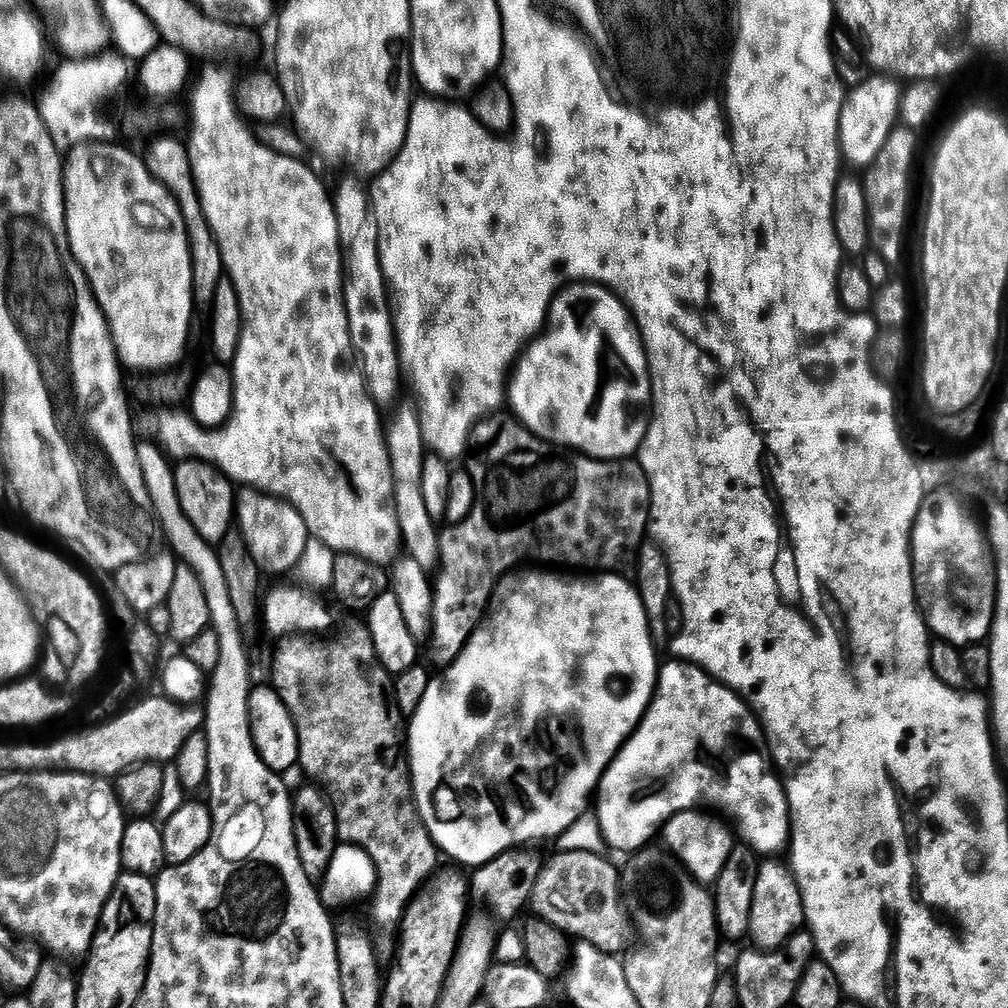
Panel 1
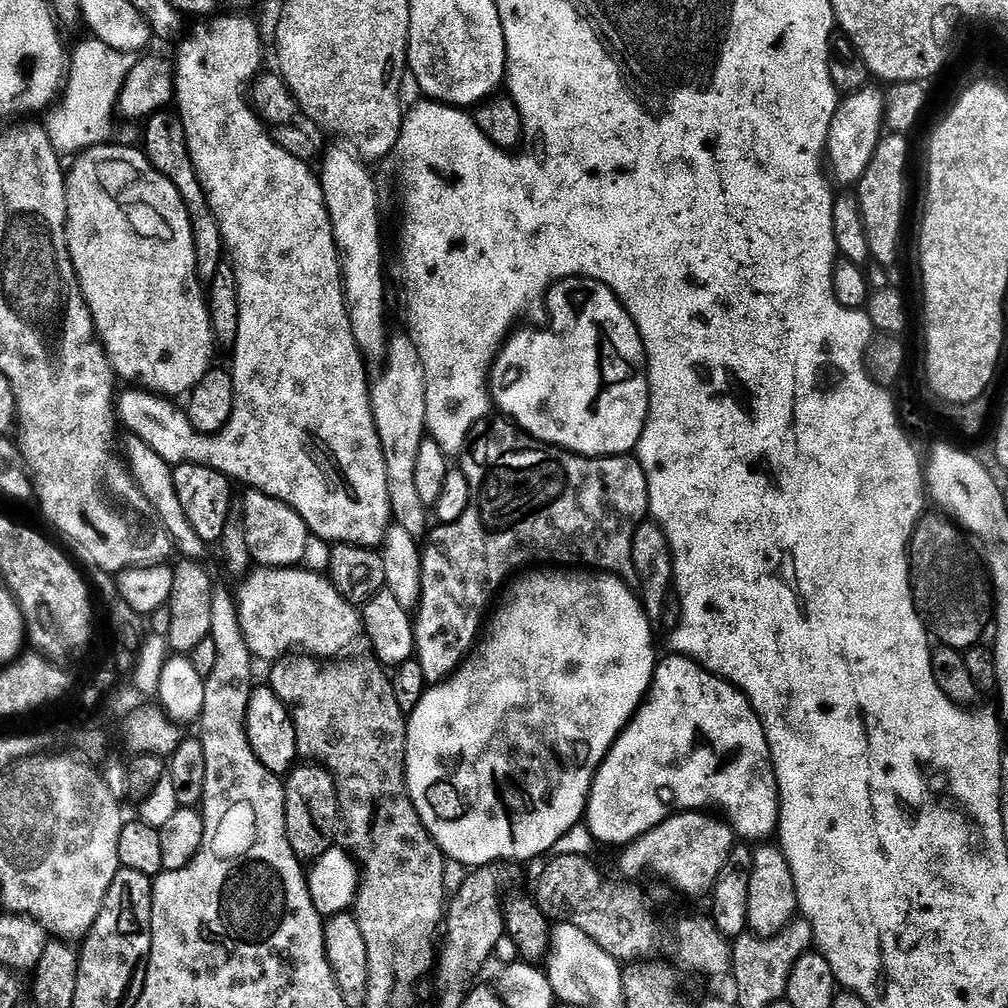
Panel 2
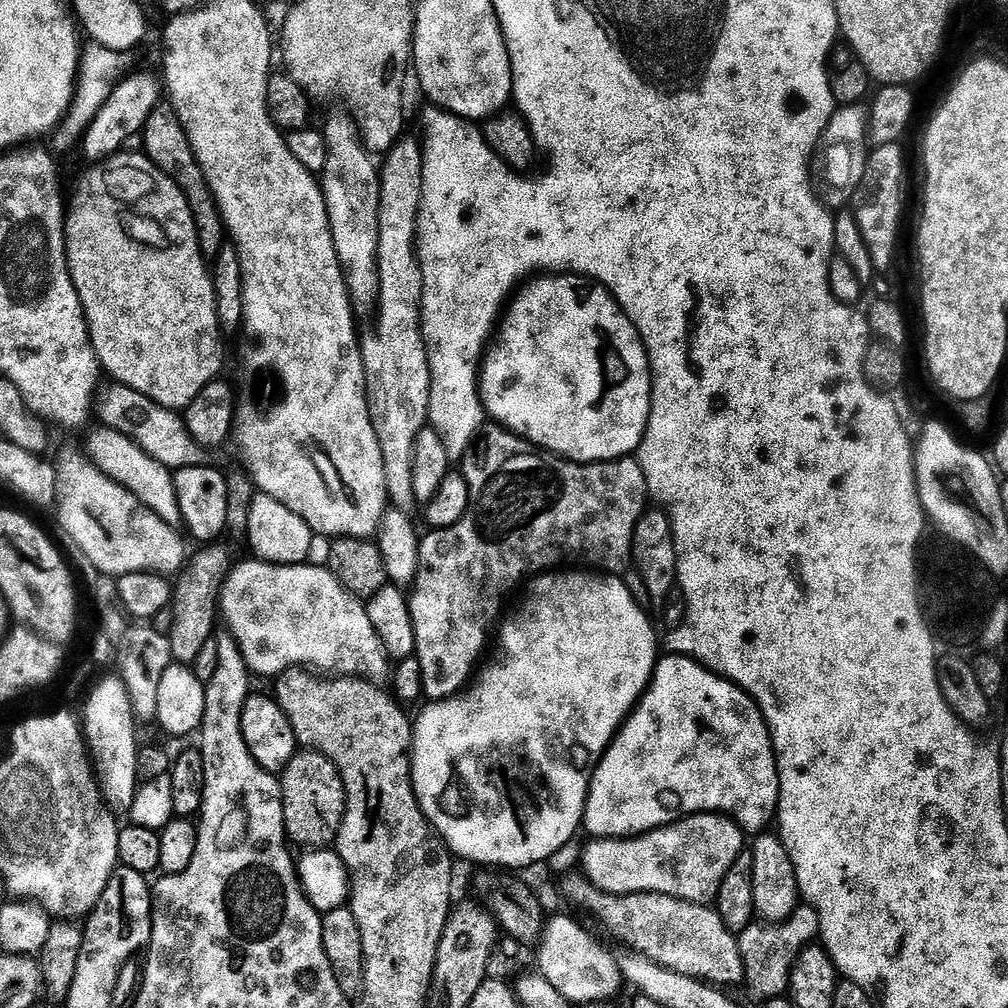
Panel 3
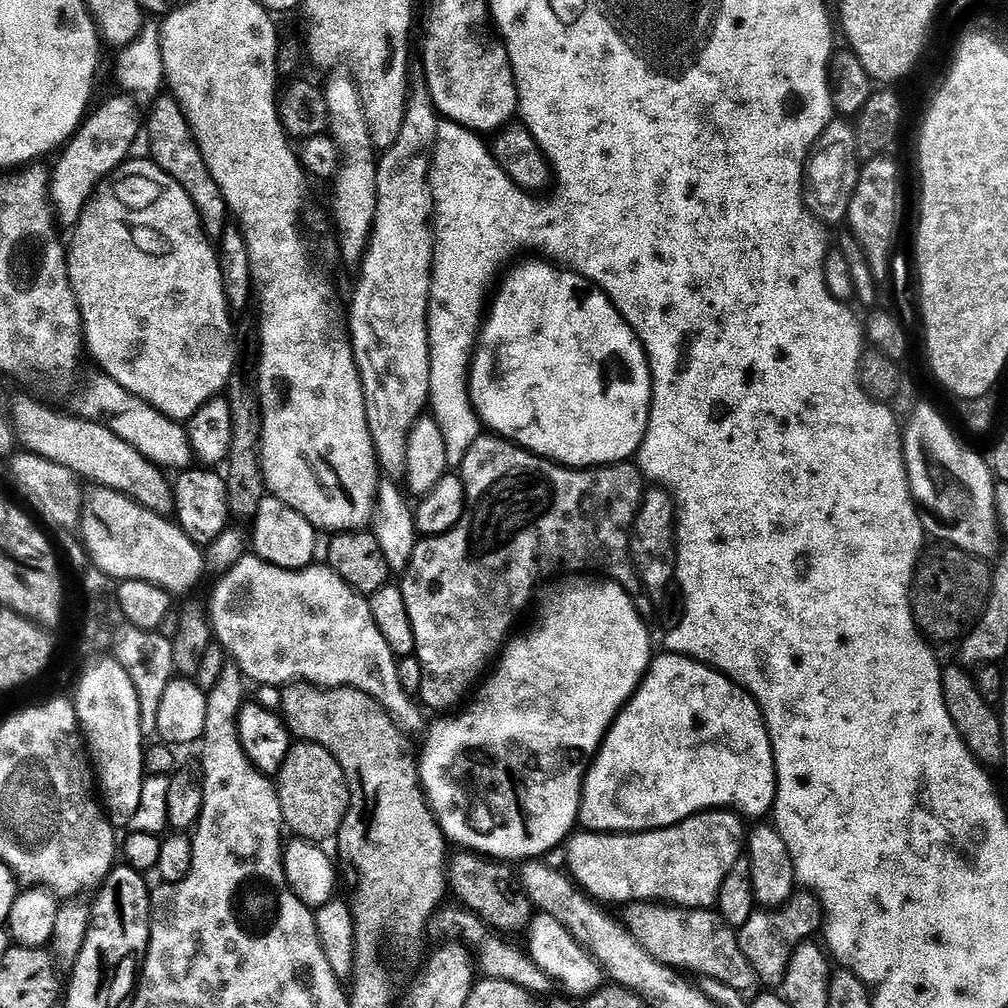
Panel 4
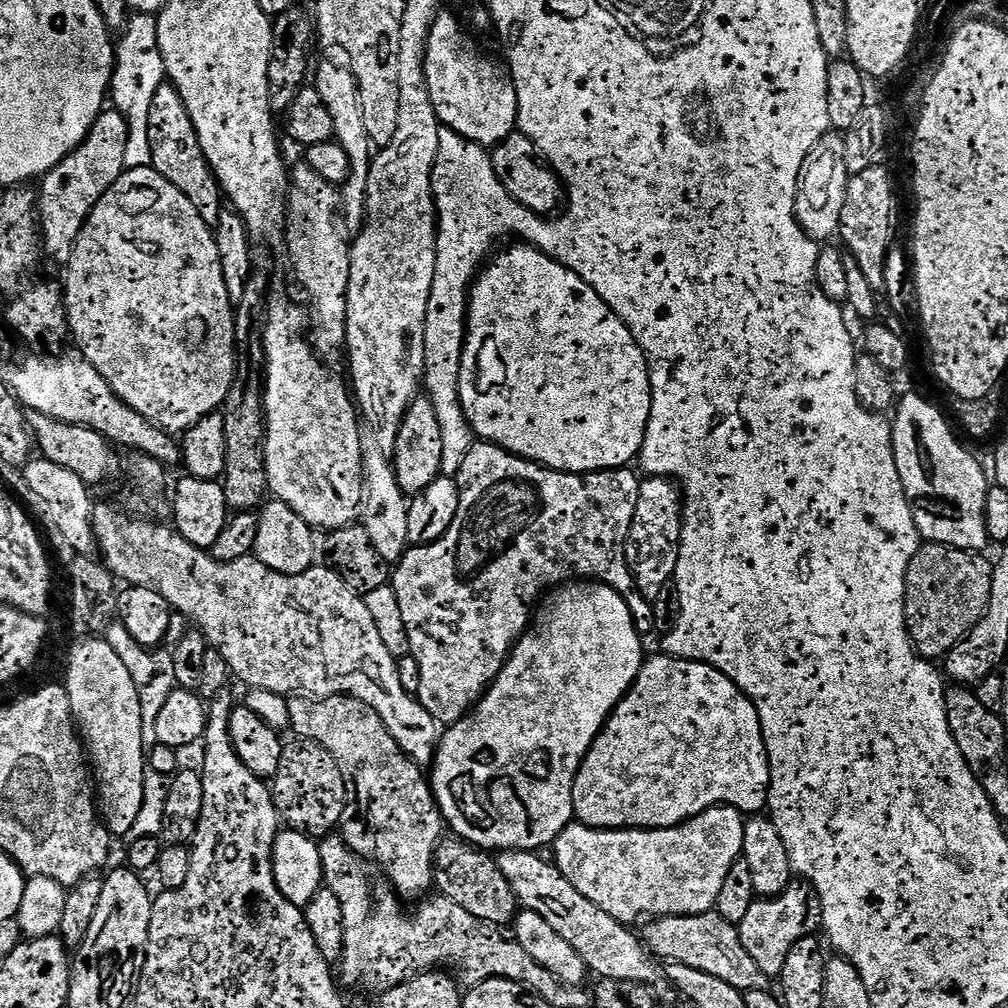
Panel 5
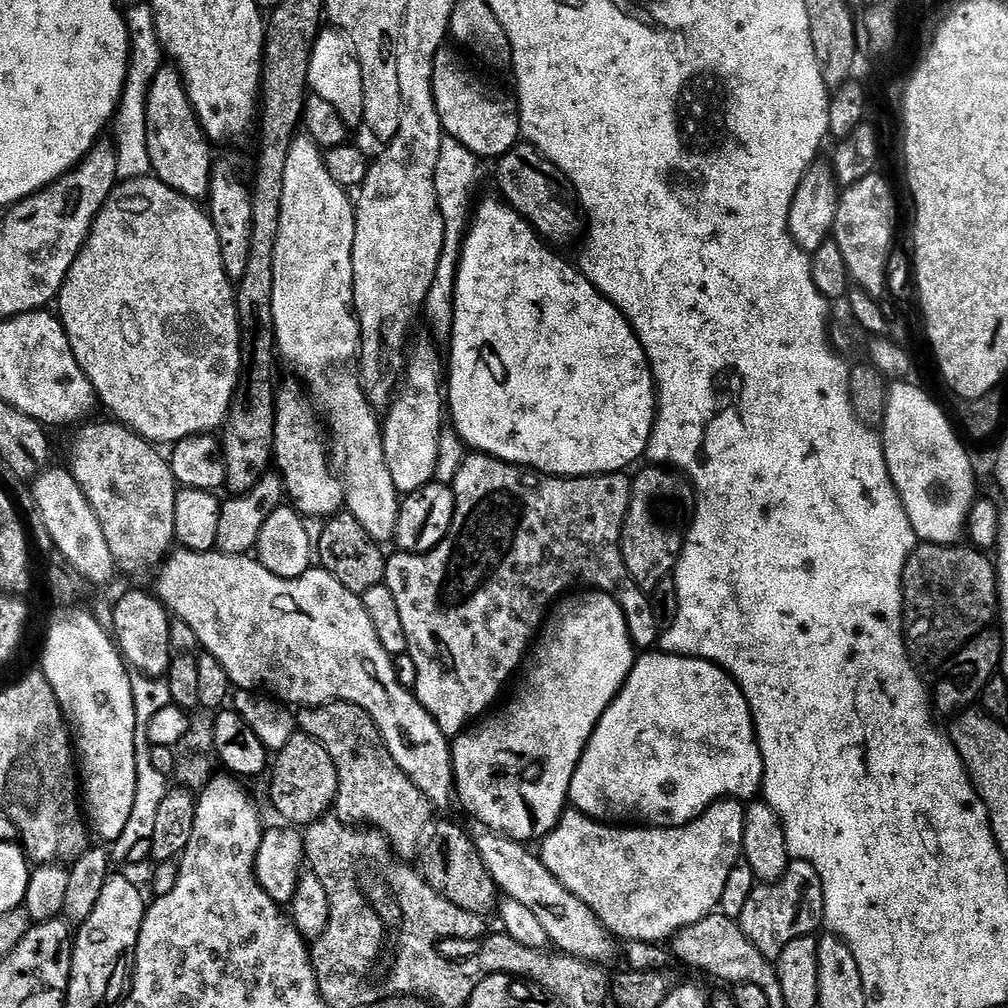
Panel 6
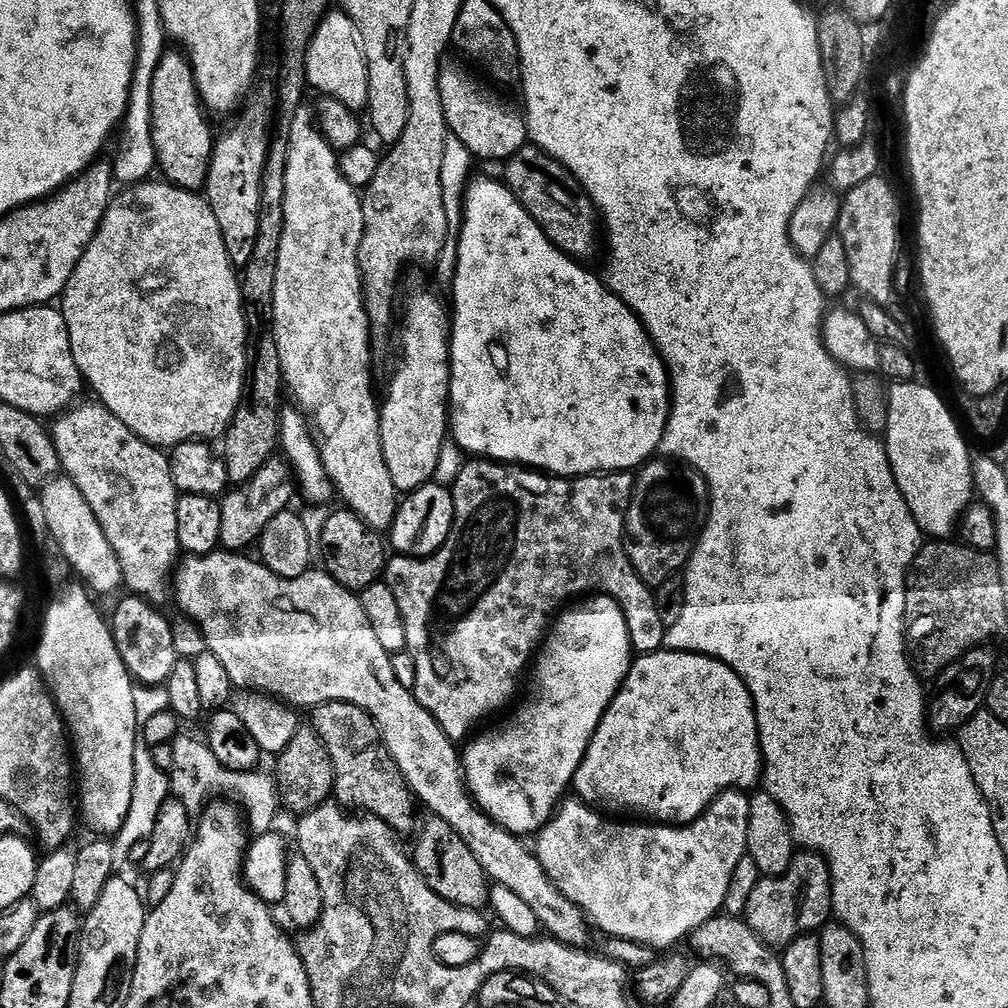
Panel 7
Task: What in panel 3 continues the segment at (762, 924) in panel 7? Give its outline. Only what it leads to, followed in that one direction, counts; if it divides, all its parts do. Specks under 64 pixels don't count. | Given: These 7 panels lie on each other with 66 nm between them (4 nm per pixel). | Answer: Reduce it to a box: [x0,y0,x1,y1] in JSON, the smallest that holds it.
[739,906,820,1002]

